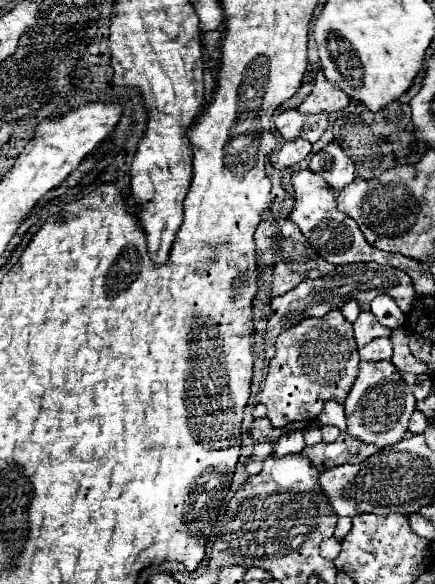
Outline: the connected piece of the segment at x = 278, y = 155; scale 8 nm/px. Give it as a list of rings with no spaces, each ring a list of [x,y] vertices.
[[[302,138],[288,140],[288,142],[284,142],[284,146],[280,150],[270,154],[270,162],[274,168],[288,168],[288,166],[302,162],[310,154],[310,150],[312,150],[312,144]]]

